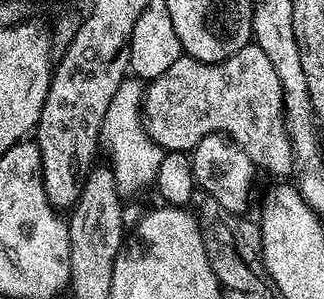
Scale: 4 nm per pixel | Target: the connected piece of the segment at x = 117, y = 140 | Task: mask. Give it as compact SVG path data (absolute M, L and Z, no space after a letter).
M137 79L122 80L121 85L115 91L110 105L106 109L105 117L101 123L100 140L103 142L103 149L109 152L108 164L113 171L114 183L121 195L137 193L144 185L152 186L155 178L161 172L163 164L163 149L160 144L145 130L141 122L143 117L143 85Z

